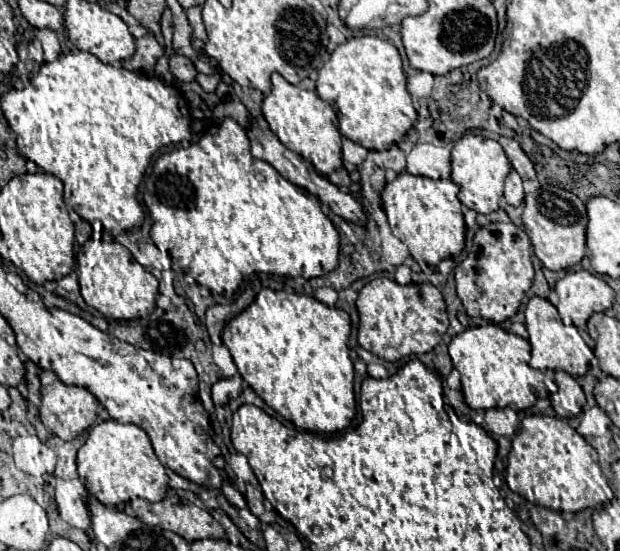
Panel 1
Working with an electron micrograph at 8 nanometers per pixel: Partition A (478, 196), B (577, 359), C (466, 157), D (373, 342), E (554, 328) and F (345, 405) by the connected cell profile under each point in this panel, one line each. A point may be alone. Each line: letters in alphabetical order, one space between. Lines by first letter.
A C
B E
D
F

